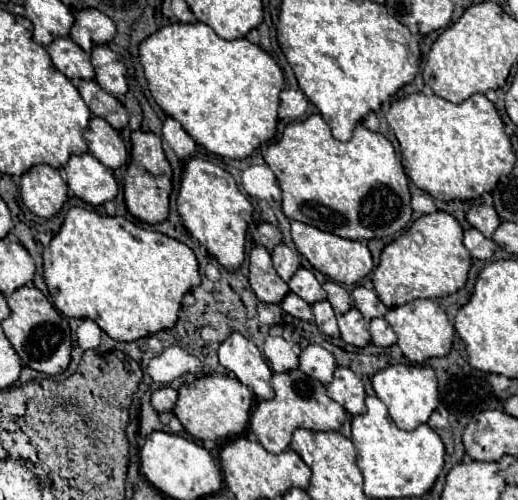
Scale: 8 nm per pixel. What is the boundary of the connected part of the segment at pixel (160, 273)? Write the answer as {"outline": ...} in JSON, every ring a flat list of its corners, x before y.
{"outline":[[71,208,61,230,42,254,43,275,55,308,69,318,89,318,113,340,131,342,171,328,181,310,183,296,199,286,199,266,193,250,161,232,145,230,121,216,101,216,85,208]]}

